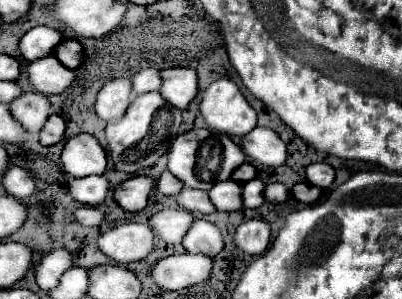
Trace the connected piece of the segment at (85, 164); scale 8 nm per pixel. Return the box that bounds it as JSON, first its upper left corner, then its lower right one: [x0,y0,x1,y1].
[61,134,107,178]

